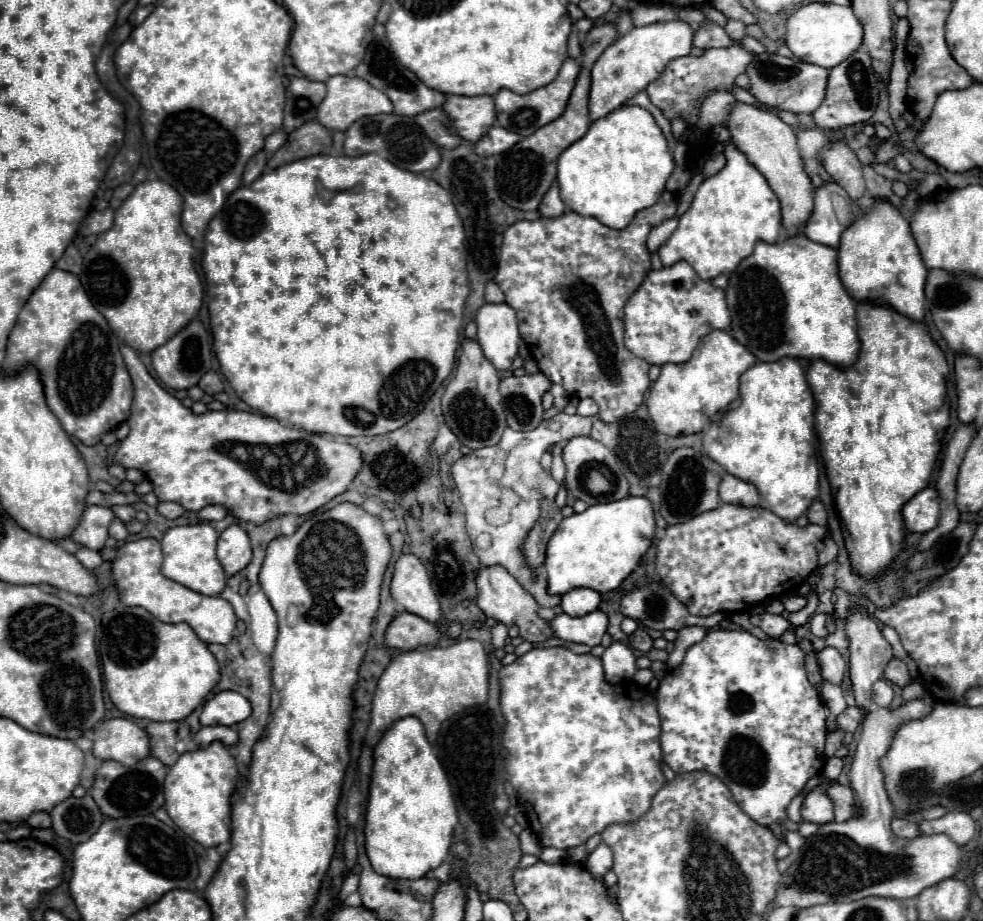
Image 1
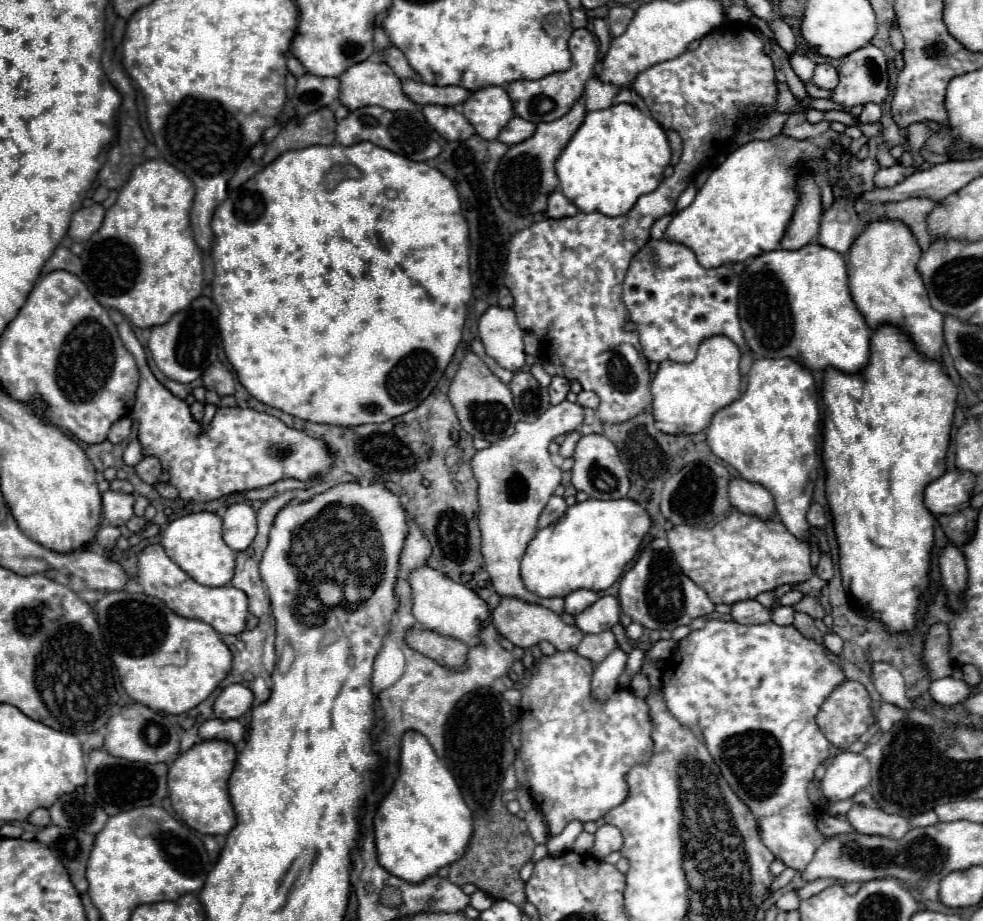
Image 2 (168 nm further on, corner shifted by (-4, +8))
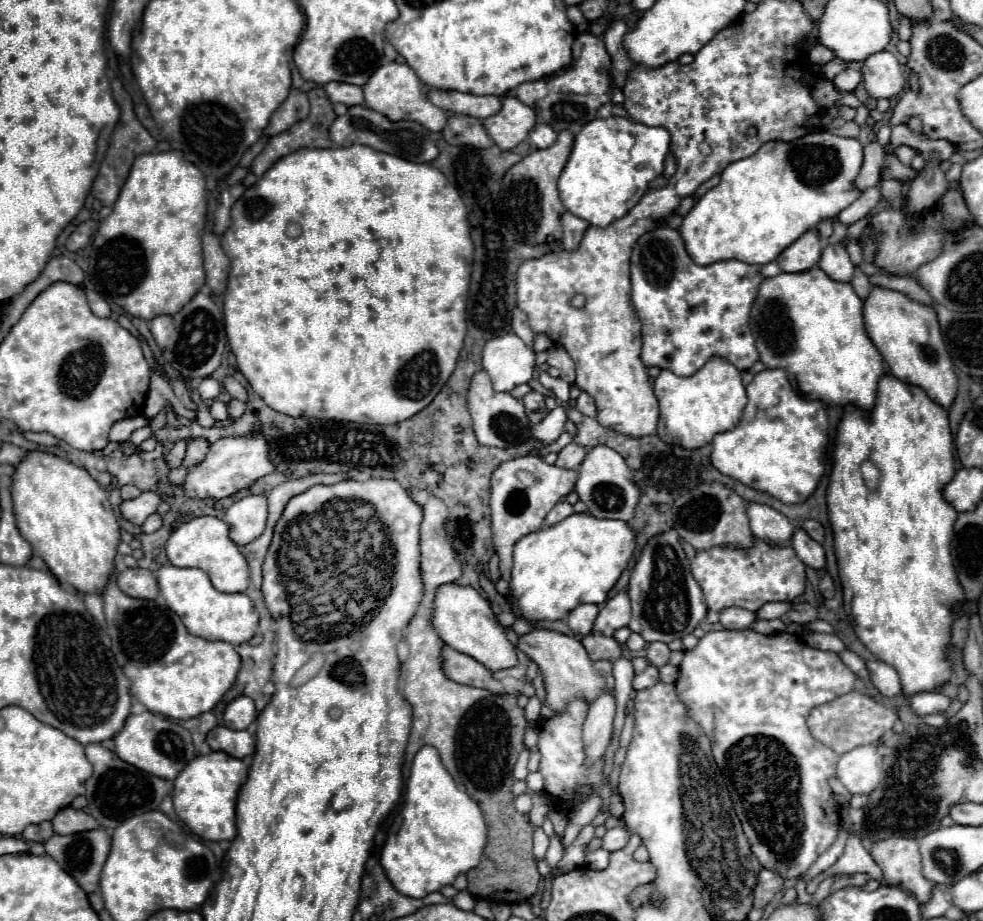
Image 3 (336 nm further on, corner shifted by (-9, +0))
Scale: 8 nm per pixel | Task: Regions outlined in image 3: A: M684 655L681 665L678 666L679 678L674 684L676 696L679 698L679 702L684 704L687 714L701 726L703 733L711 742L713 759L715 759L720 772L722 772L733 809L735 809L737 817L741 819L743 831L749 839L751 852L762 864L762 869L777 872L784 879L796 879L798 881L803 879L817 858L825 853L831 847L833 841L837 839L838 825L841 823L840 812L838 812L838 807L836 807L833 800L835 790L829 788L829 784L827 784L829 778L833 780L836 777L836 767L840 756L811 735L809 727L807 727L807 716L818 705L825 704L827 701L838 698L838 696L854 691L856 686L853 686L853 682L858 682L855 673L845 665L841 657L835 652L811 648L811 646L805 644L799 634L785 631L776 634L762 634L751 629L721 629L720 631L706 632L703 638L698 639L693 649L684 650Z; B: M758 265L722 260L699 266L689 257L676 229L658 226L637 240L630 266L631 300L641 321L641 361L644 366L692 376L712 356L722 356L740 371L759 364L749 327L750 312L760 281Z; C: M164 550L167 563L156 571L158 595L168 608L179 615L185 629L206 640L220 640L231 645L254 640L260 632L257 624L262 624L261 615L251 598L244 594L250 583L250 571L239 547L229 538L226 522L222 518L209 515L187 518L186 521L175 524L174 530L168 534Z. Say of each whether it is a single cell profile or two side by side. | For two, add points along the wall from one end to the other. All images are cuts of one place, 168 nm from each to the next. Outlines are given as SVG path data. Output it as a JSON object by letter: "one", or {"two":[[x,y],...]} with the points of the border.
{"A":"one","B":"one","C":{"two":[[167,562],[179,567],[202,569],[218,591],[243,593]]}}

